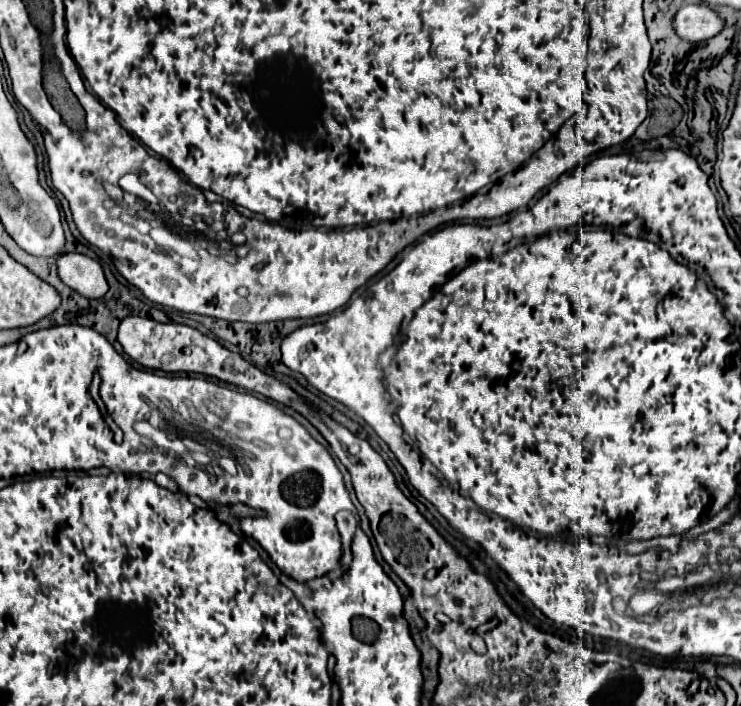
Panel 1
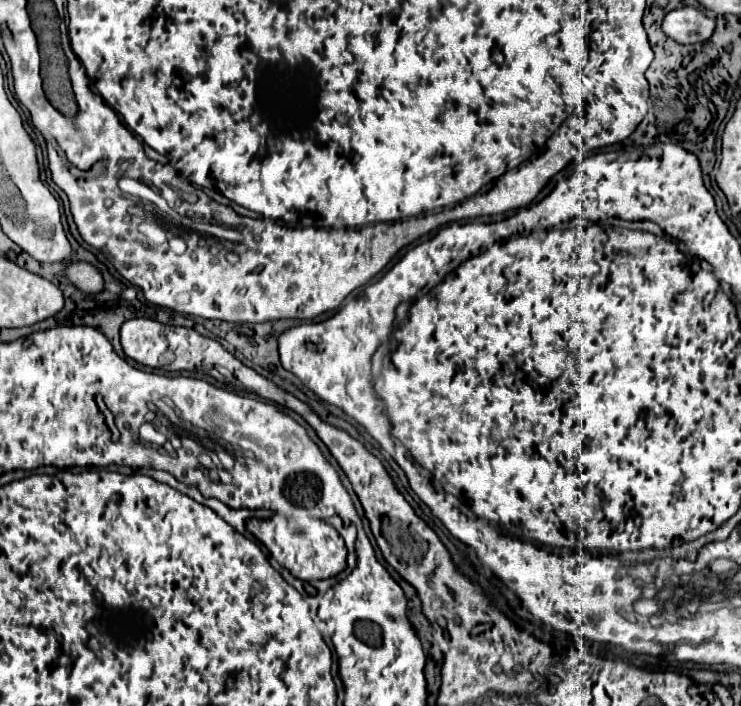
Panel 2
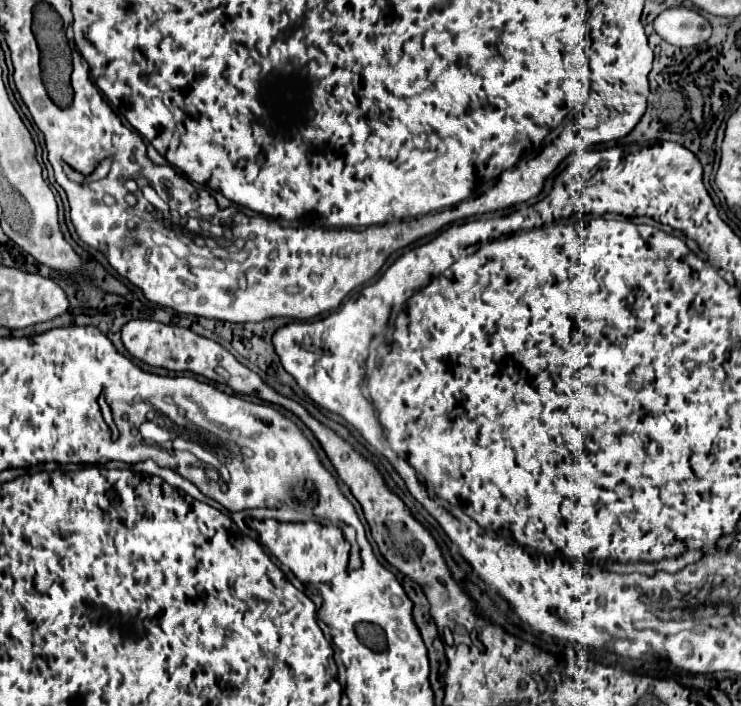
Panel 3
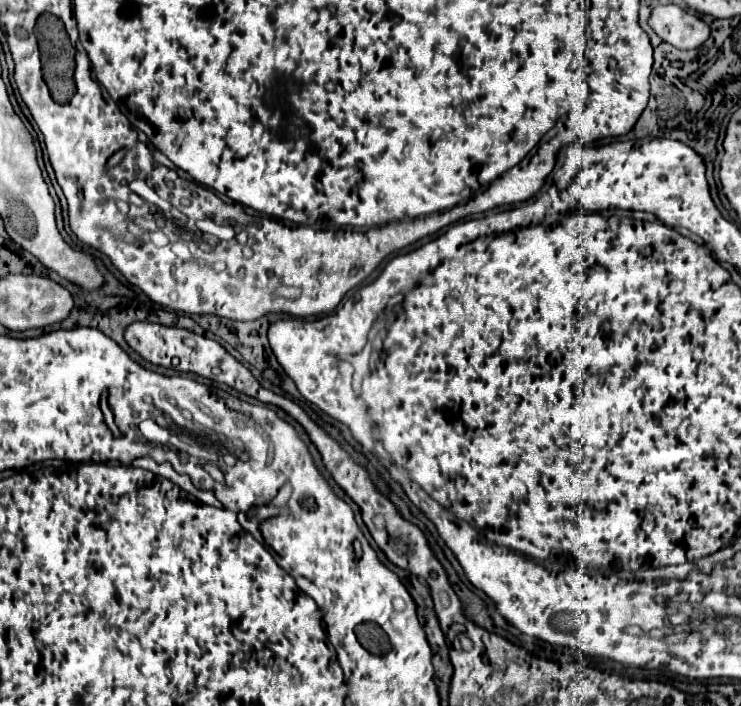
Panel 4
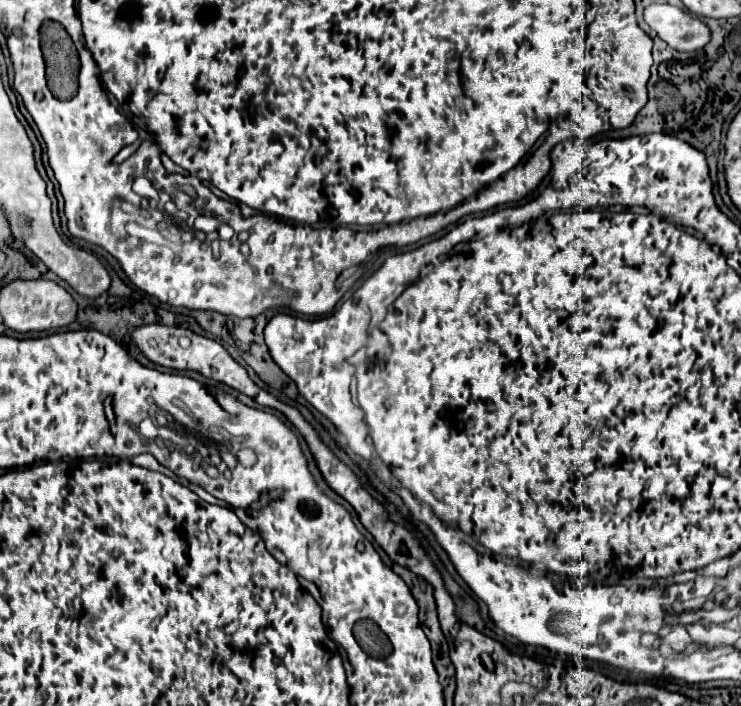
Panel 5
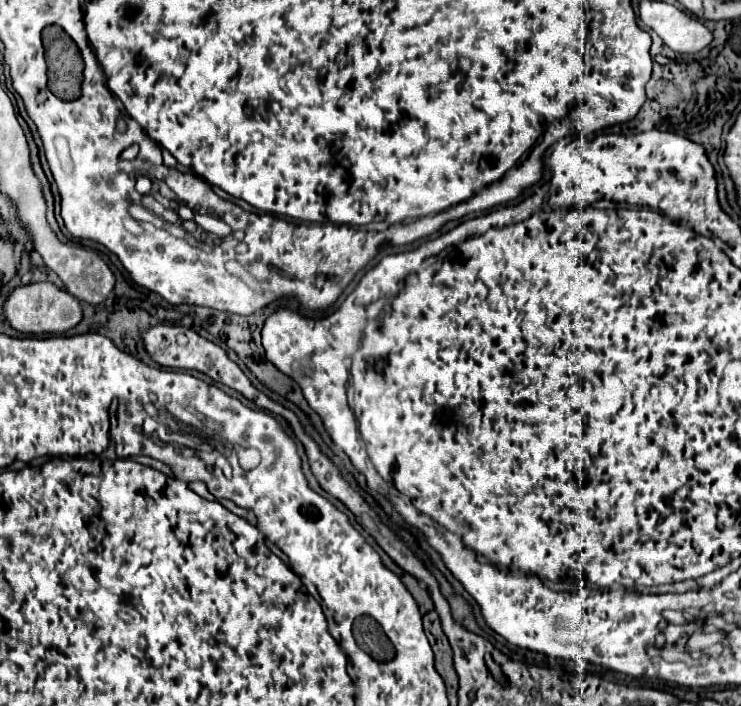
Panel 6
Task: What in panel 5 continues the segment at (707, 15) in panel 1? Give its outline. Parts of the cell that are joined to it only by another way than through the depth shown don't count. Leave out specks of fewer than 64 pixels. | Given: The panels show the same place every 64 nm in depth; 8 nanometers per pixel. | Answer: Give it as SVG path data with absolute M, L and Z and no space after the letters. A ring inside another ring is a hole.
M650 4L644 8L644 22L678 52L696 52L710 42L708 26L678 6Z

